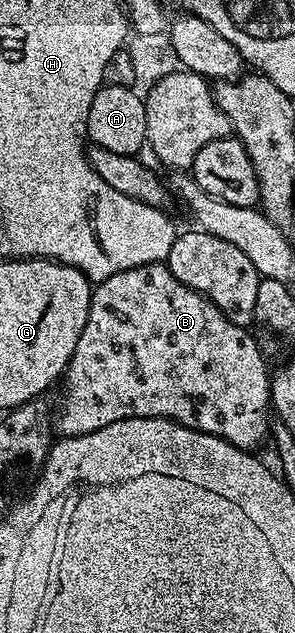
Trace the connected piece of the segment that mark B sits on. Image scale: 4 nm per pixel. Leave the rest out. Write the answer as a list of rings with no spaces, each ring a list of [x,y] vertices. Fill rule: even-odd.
[[[151,263],[150,265],[140,265],[134,269],[126,269],[122,273],[114,273],[114,277],[106,277],[92,288],[92,300],[90,301],[86,329],[82,329],[82,337],[78,337],[78,345],[74,345],[74,353],[68,362],[68,370],[62,376],[63,383],[65,383],[60,407],[58,403],[58,431],[64,437],[85,435],[86,433],[94,433],[94,429],[106,429],[106,425],[114,425],[114,421],[133,419],[134,417],[158,417],[159,419],[173,419],[183,427],[189,427],[202,433],[210,433],[214,437],[222,437],[238,449],[255,452],[256,446],[263,439],[267,440],[270,435],[272,385],[267,365],[269,366],[266,356],[260,352],[260,347],[256,344],[255,334],[250,333],[249,328],[231,323],[228,316],[215,307],[208,298],[200,295],[194,289],[182,285],[182,281],[178,281],[178,277],[174,277],[174,273],[170,273],[167,265]]]

